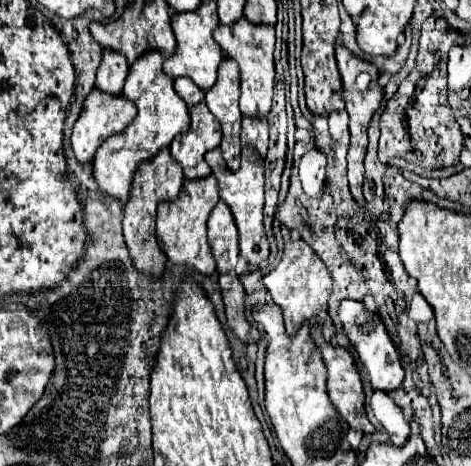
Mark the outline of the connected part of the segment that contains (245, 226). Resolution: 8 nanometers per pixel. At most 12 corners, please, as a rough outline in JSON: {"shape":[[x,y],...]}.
{"shape":[[244,146],[232,172],[220,148],[206,162],[238,232],[240,256],[268,258],[262,230],[264,160]]}

